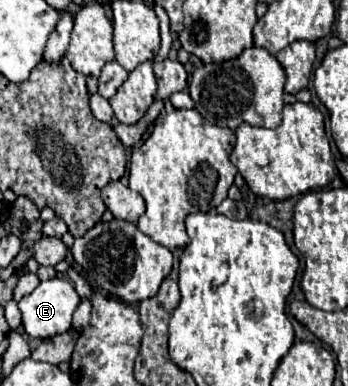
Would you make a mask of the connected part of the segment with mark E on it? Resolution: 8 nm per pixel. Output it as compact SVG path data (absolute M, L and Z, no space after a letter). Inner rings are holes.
M52 278L52 280L46 280L46 282L40 282L38 288L24 296L18 306L20 306L20 312L22 312L22 324L24 324L24 330L30 338L52 338L56 334L64 334L72 328L72 314L74 310L78 308L80 304L80 296L76 294L74 286L64 280L64 278Z

